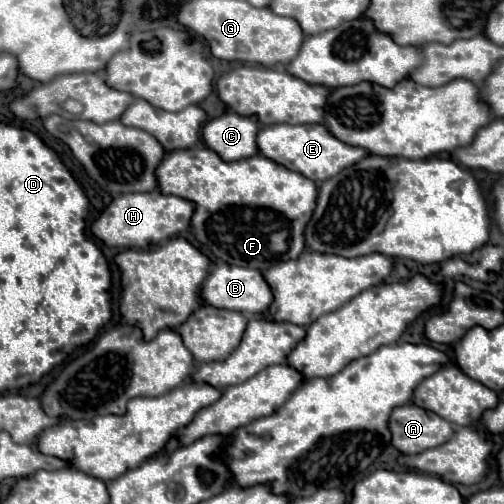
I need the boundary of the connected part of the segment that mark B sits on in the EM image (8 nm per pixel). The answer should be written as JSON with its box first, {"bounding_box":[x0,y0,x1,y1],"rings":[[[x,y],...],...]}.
{"bounding_box":[200,263,272,315],"rings":[[[222,263],[222,265],[216,265],[206,277],[206,281],[202,283],[200,299],[218,309],[230,309],[230,311],[238,311],[244,315],[258,315],[270,307],[272,291],[260,271],[246,269],[246,267],[232,267],[232,265]]]}

